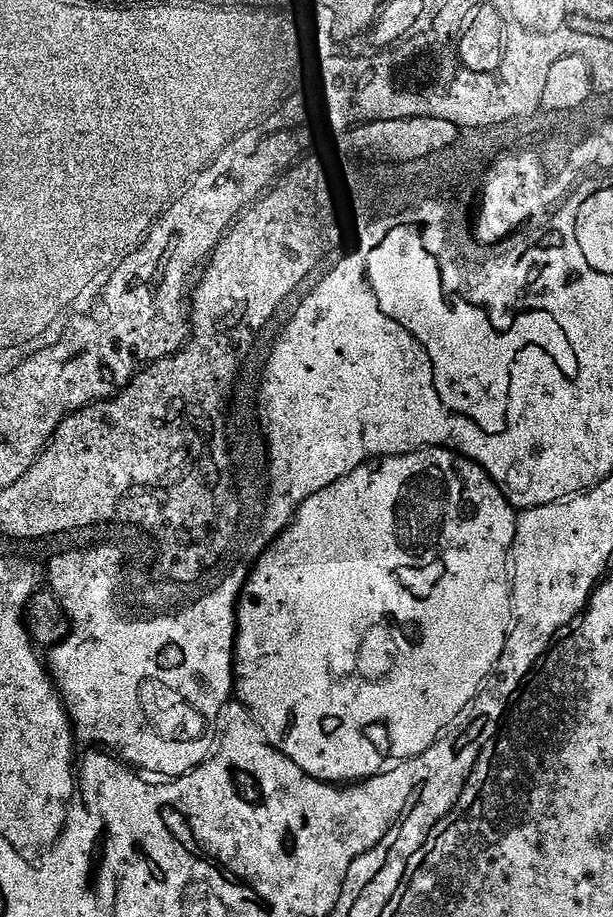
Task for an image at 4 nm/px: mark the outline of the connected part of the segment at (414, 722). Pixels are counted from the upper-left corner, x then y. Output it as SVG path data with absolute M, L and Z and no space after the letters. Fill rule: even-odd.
M418 448L410 452L401 452L398 456L385 456L379 462L369 463L367 466L357 466L347 475L325 483L321 496L309 500L304 512L299 514L295 525L288 531L284 540L276 545L267 555L263 555L258 570L252 576L252 584L243 595L240 603L239 615L241 617L240 651L238 667L238 694L241 705L250 713L251 719L264 731L264 739L280 749L284 756L294 762L304 772L316 772L319 776L360 776L360 772L372 772L388 752L392 752L394 759L400 761L400 752L409 752L413 756L421 756L425 750L441 739L440 731L451 720L456 719L468 706L473 703L480 689L484 686L492 671L500 661L504 652L504 643L508 640L510 631L510 617L512 616L512 589L510 587L510 553L512 539L516 536L517 513L510 503L509 497L500 490L499 484L484 471L483 468L472 463L471 460L455 453L451 448Z

